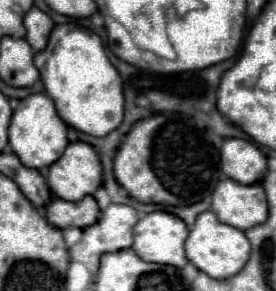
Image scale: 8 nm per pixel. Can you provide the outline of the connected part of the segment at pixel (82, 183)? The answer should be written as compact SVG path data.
M86 142L68 144L66 152L48 168L48 186L62 200L80 200L102 184L102 164Z

